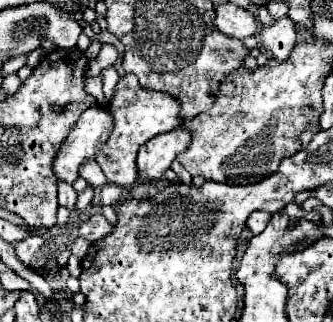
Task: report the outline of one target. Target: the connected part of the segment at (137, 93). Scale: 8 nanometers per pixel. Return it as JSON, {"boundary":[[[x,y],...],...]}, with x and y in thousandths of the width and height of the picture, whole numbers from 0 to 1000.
{"boundary":[[[372,233],[348,264],[348,295],[330,314],[330,357],[336,357],[336,413],[312,457],[300,463],[288,500],[306,519],[324,568],[390,581],[411,562],[408,481],[414,463],[450,438],[456,425],[517,407],[541,394],[541,314],[511,301],[505,289],[456,289],[450,276],[426,276],[414,239]]]}

